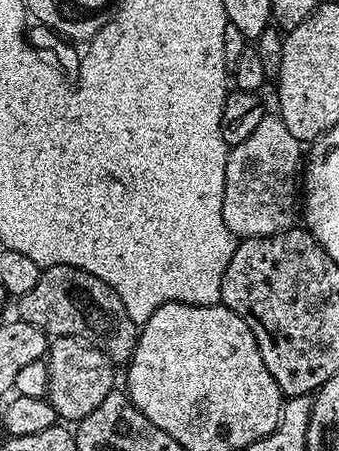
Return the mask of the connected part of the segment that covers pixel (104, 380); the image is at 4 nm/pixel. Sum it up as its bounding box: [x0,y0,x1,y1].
[48,336,114,422]

